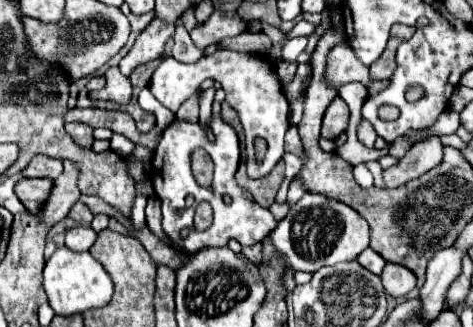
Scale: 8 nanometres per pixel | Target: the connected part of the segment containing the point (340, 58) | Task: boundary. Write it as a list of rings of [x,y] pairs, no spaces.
[[[345,41],[331,49],[331,53],[327,55],[327,69],[325,71],[327,71],[325,73],[327,85],[333,85],[335,89],[339,89],[341,85],[345,85],[349,81],[359,81],[373,95],[373,93],[379,93],[379,89],[383,91],[389,85],[389,79],[373,81],[369,75],[369,69],[359,59],[353,57],[353,51]]]

